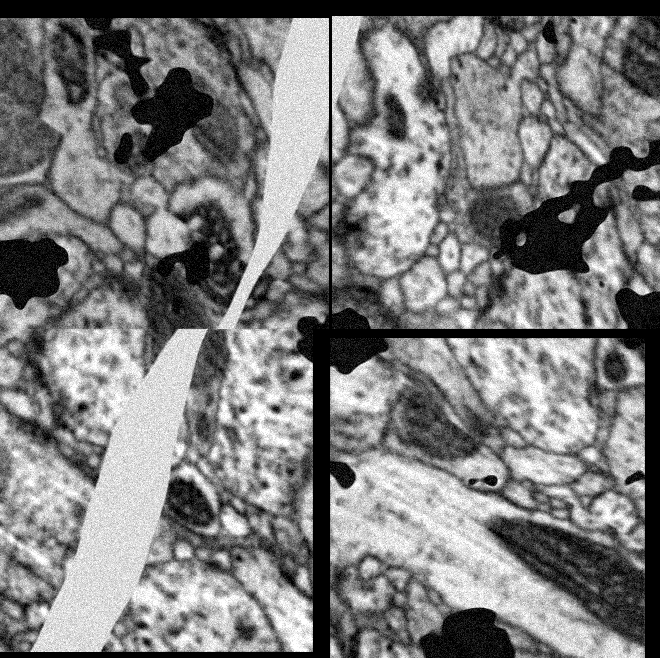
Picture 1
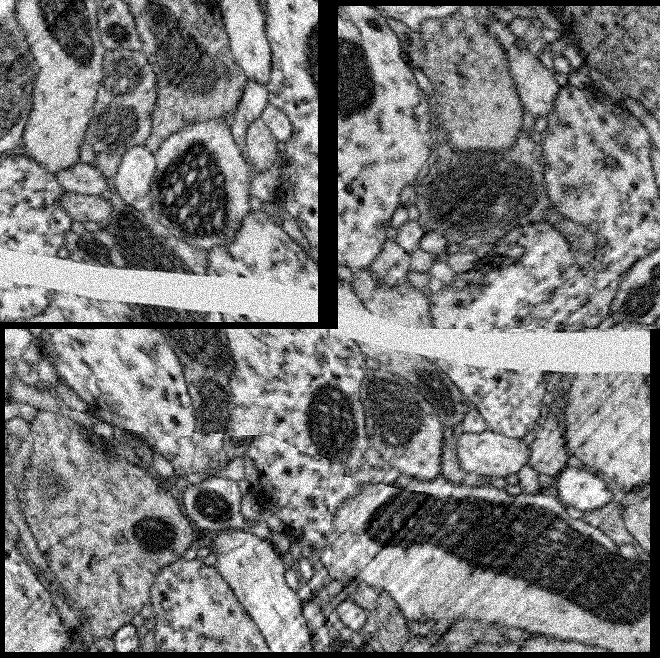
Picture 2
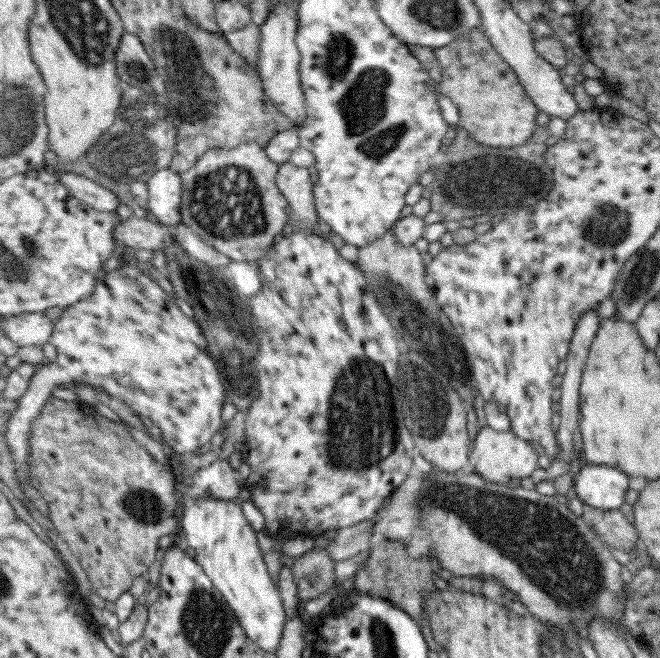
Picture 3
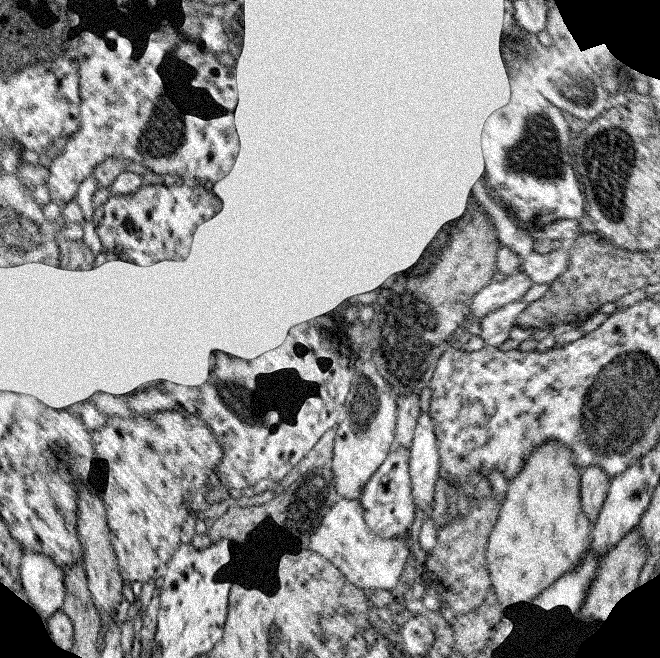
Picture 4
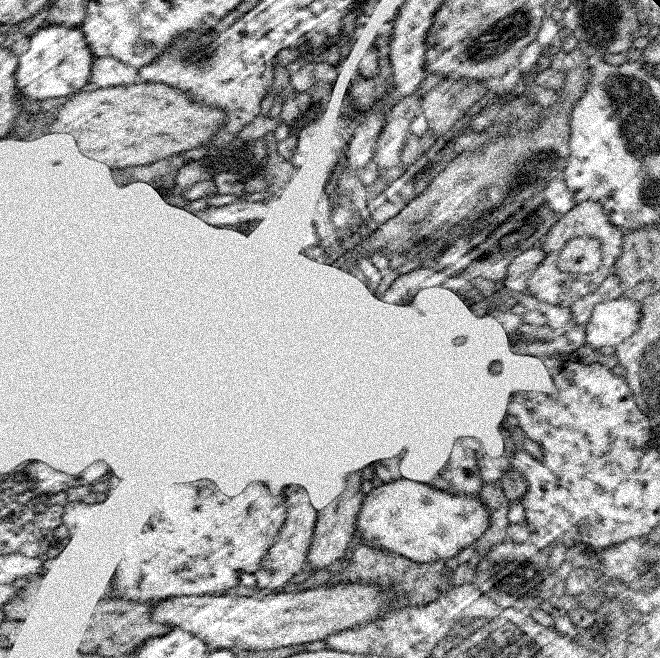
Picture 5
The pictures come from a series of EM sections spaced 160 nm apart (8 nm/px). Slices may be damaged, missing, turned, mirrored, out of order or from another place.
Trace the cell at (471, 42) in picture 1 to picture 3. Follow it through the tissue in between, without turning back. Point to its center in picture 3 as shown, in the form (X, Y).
(431, 17)

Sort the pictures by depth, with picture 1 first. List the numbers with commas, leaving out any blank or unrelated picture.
1, 2, 3, 4, 5

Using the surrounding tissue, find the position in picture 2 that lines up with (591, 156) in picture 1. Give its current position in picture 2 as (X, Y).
(617, 125)

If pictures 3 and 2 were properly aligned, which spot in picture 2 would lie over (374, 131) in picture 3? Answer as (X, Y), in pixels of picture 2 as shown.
(360, 117)

